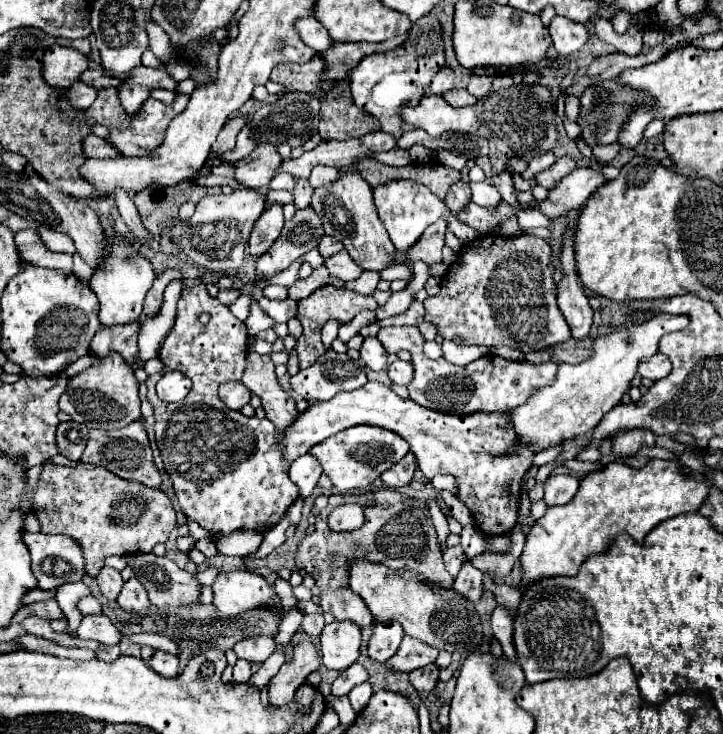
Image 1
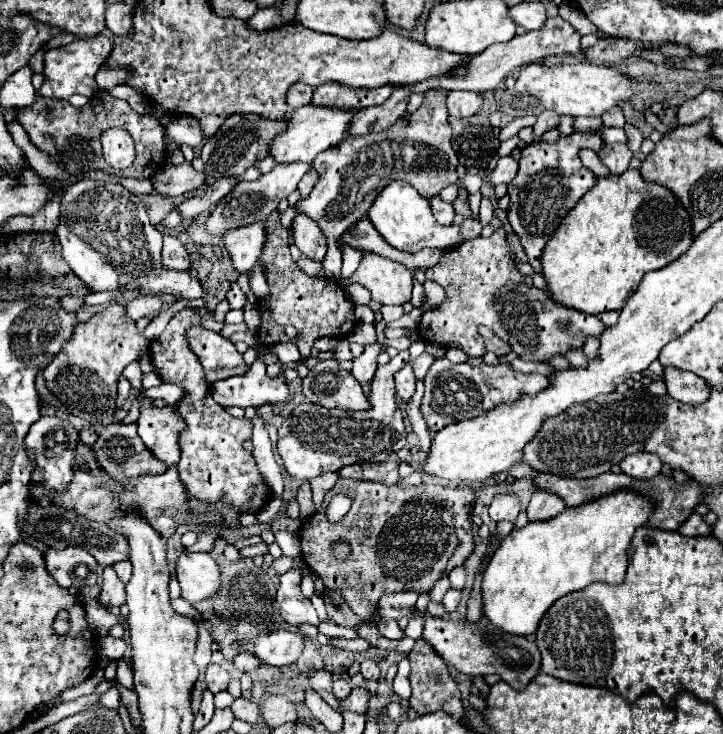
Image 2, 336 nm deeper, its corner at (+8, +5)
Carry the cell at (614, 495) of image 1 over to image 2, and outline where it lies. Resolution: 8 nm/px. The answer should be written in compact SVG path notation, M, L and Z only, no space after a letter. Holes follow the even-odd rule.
M616 491L614 495L590 501L578 509L564 509L560 517L552 521L532 521L522 529L514 529L508 537L502 539L502 545L492 555L484 579L482 579L482 615L492 621L494 627L504 629L512 635L532 635L538 629L540 619L560 597L580 591L592 583L620 585L626 575L628 565L628 547L632 535L642 527L652 515L652 503L644 497L636 497L632 491Z

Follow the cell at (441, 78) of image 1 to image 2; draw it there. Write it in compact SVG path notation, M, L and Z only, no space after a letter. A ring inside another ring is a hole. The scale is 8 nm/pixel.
M394 89L382 105L360 109L348 125L348 135L368 135L380 129L388 129L400 115L406 113L408 97L408 89Z

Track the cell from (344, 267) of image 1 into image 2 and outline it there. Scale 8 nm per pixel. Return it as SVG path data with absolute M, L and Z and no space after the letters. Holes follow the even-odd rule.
M296 215L290 225L290 233L294 237L294 245L302 251L302 255L306 255L308 259L314 259L314 261L324 259L328 239L324 237L324 233L316 225L316 221L312 221L306 215Z

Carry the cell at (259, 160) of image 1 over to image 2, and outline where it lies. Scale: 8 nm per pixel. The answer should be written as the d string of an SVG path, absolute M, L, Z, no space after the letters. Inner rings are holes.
M184 161L182 165L174 167L162 167L156 177L152 177L152 185L154 191L166 197L178 197L178 195L186 195L188 191L200 189L204 185L204 173L198 173L192 163Z

